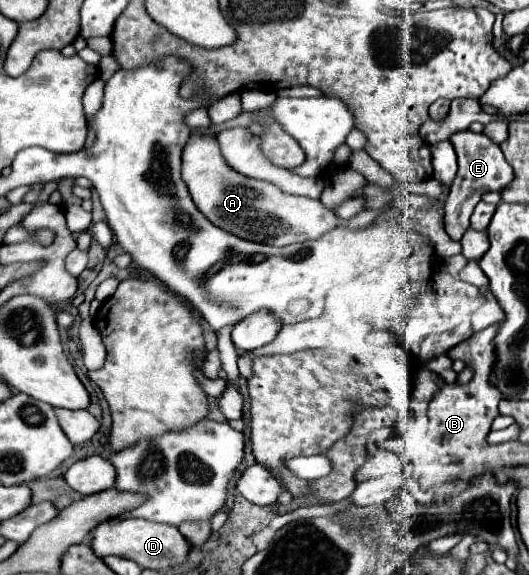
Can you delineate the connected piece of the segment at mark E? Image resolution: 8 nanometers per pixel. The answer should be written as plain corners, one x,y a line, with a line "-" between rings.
456,132
450,136
450,142
454,144
456,156
458,156
458,174
452,182
452,188
446,196
446,214
444,214
444,222
446,222
446,232
450,234
452,240
460,240
462,234
470,228
470,214
474,210
474,206
480,202
484,192
494,192
494,190
504,190
510,182
512,182
512,166
506,164
504,154
500,150
498,144
494,144
490,138
482,136
482,134
474,134
474,132

